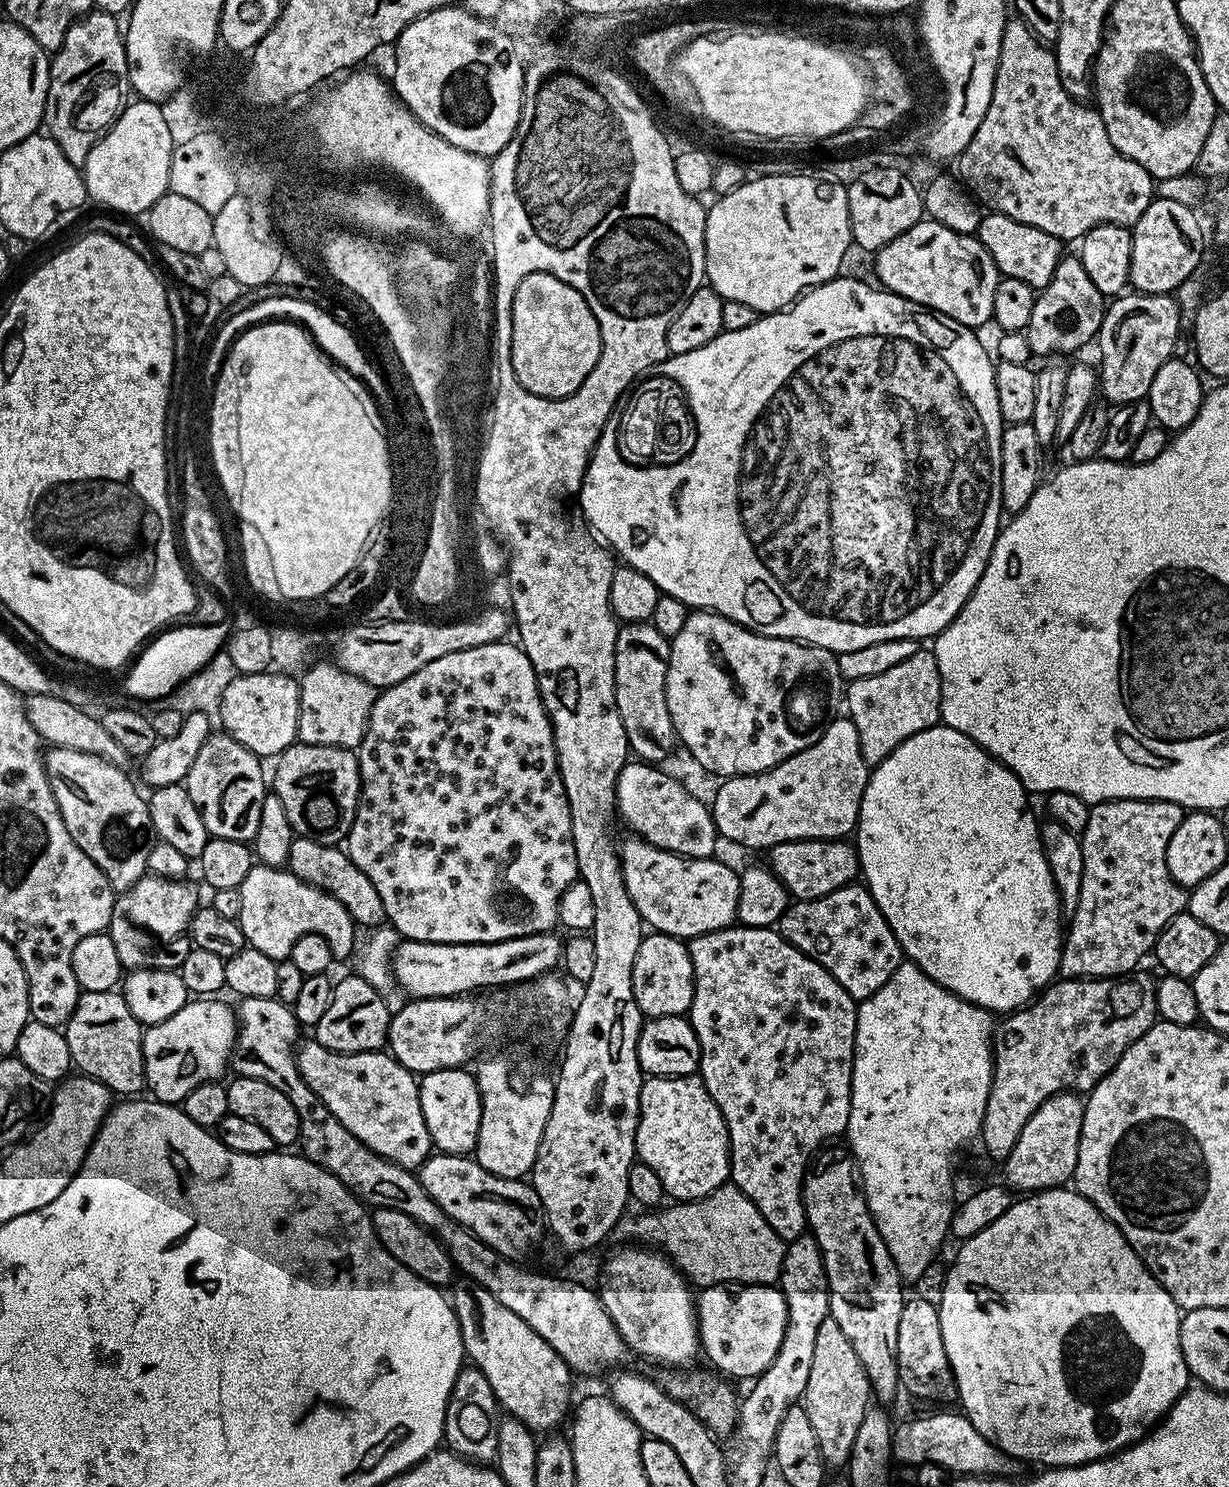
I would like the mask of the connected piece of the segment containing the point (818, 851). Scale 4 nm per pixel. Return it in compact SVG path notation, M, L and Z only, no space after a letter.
M847 839L838 840L791 840L785 844L775 844L767 853L767 867L779 880L788 887L789 897L801 900L817 900L842 886L853 883L860 872L860 859L856 856L856 849Z

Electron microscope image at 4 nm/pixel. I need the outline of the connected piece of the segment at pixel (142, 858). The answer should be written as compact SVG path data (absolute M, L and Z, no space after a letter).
M49 747L43 757L44 775L48 777L50 790L54 790L54 798L58 802L62 822L66 822L66 830L70 830L70 838L74 838L90 862L94 862L94 866L106 874L113 893L125 892L137 884L148 872L154 833L147 799L143 795L140 797L139 790L124 773L125 769L121 765L111 764L106 758L98 758L98 754L86 754L82 750Z

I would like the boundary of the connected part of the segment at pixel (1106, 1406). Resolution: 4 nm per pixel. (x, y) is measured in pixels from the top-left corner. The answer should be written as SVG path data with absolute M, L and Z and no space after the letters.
M1061 1186L1025 1195L1012 1203L1002 1218L990 1222L986 1230L963 1241L938 1299L942 1346L946 1346L946 1358L956 1379L956 1394L963 1415L968 1417L978 1434L998 1445L1008 1456L1014 1456L1021 1462L1037 1460L1040 1466L1054 1468L1069 1468L1104 1460L1135 1444L1164 1419L1176 1399L1190 1387L1186 1358L1182 1358L1180 1345L1182 1309L1150 1274L1120 1231L1086 1197L1075 1190L1068 1190Z

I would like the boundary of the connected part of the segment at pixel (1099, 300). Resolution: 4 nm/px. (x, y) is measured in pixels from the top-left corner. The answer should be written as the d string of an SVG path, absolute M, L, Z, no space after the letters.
M1061 255L1054 278L1050 278L1045 288L1039 289L1034 314L1030 314L1026 329L1029 353L1039 358L1060 358L1068 354L1064 352L1086 347L1097 339L1105 311L1106 298L1098 286L1090 282L1090 274L1086 274L1086 266L1082 266L1079 255Z

